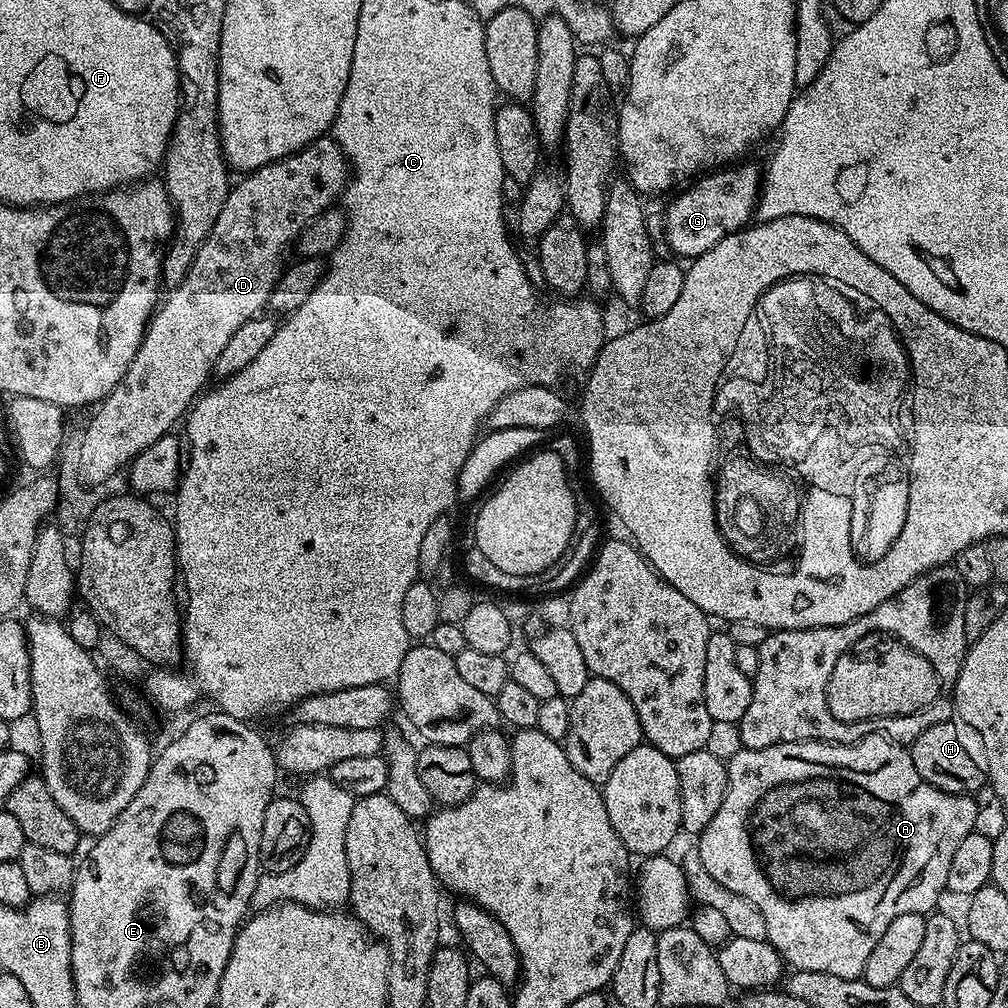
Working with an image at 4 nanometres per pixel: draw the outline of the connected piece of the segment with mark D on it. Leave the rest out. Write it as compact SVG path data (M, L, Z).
M325 134L293 156L262 166L229 187L226 202L222 202L222 210L218 214L218 222L214 222L214 230L210 230L202 242L186 278L182 278L180 285L167 293L165 300L163 297L148 322L132 365L118 386L114 386L112 393L105 396L93 411L97 412L93 414L80 440L80 457L76 460L80 467L79 479L85 485L106 483L120 467L123 469L131 465L139 452L173 431L176 419L180 415L181 419L201 395L208 375L213 375L218 354L222 354L226 342L234 338L238 326L265 311L270 294L286 268L284 251L297 243L300 232L315 216L341 199L349 175L350 165L344 158L343 150L331 135Z

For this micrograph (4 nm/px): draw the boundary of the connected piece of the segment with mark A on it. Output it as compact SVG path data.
M883 734L868 736L865 740L854 741L853 744L799 740L797 744L775 744L762 750L741 747L739 751L726 760L726 798L722 798L722 806L718 806L718 814L714 814L710 826L706 826L706 830L698 836L702 866L706 866L710 878L714 878L718 886L726 886L726 890L734 890L734 894L742 894L742 898L758 906L762 918L766 918L767 941L779 950L785 965L797 972L835 974L837 978L851 980L863 977L870 950L878 946L878 938L886 934L886 926L890 926L894 918L915 912L928 914L939 905L936 903L939 902L940 895L945 895L946 874L950 874L950 862L954 862L954 850L958 850L962 838L974 831L975 799L959 792L943 792L941 788L926 782L914 766L911 751L905 745L895 744Z

